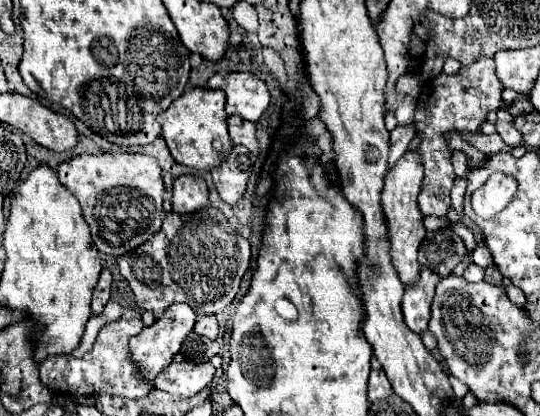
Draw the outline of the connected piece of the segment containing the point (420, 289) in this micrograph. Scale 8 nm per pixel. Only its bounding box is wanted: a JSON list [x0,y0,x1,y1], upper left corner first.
[402,269,440,333]

